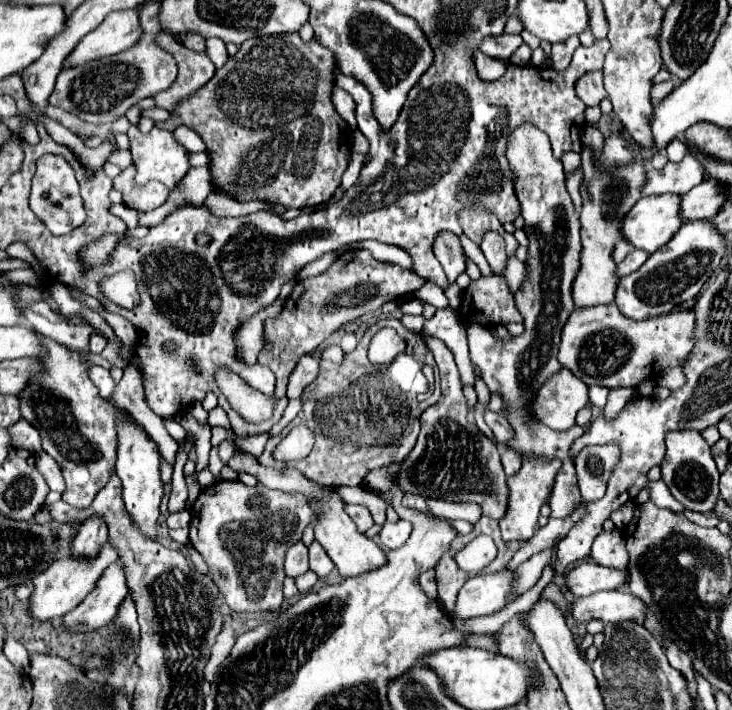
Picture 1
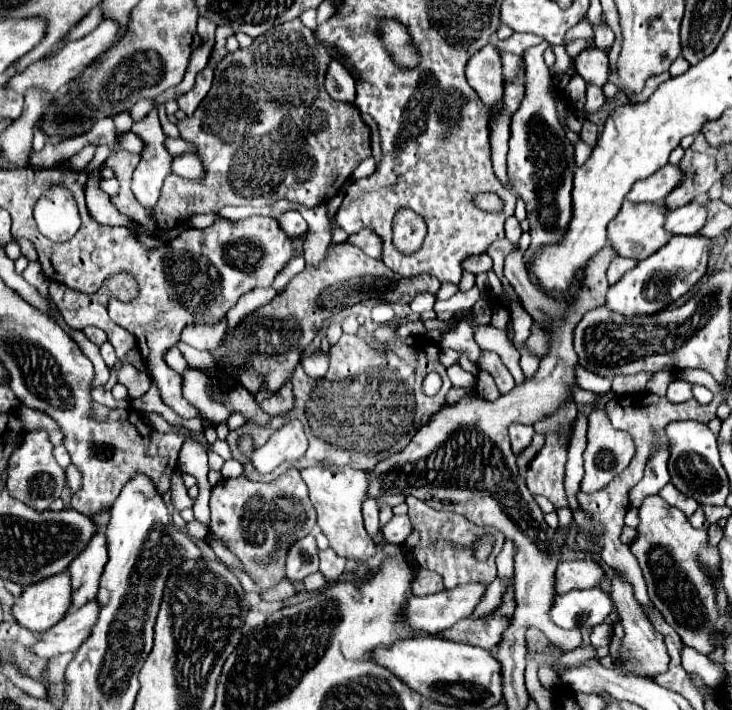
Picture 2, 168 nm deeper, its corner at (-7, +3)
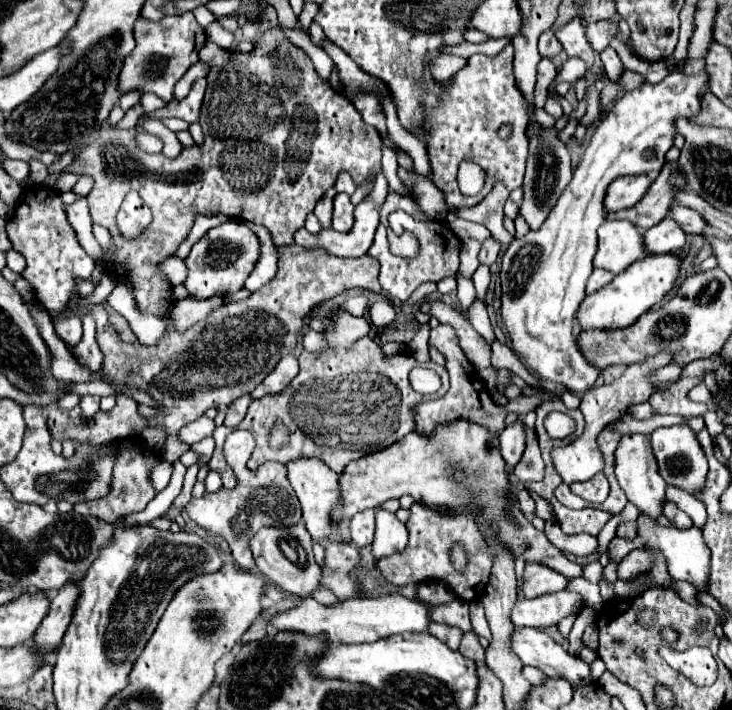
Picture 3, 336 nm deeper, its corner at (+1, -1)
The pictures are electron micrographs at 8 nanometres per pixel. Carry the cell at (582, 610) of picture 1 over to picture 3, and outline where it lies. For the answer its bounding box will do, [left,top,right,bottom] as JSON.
[512,591,582,629]

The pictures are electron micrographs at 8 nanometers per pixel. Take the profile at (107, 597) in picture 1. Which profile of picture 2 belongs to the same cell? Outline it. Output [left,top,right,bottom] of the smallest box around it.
[34,599,100,659]

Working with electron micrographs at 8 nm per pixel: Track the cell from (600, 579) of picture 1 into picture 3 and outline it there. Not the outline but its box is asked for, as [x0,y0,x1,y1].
[522,563,568,599]

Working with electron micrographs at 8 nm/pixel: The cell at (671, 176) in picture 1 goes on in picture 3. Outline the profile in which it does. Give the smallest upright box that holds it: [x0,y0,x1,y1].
[604,175,652,211]

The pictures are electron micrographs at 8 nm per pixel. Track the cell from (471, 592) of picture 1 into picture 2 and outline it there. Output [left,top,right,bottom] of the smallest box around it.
[406,583,486,635]

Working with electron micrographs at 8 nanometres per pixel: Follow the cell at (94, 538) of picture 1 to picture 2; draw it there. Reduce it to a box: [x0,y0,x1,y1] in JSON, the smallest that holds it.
[68,529,108,607]

